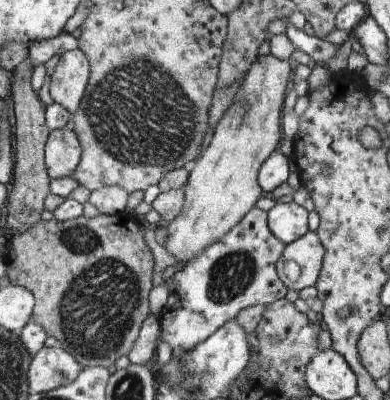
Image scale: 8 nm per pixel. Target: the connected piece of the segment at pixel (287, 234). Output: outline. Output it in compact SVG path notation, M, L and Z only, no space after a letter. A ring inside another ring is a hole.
M295 201L277 202L267 214L270 229L284 244L295 242L307 233L307 210Z

